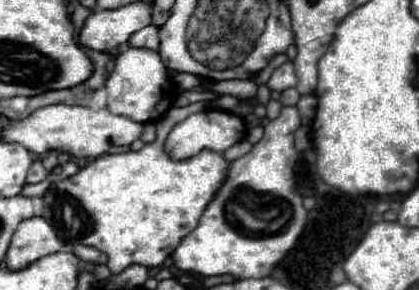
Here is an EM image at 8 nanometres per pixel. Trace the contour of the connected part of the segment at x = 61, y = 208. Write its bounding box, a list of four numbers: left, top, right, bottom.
[43,102,229,273]

